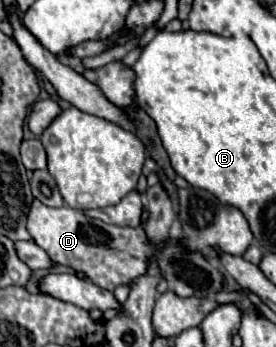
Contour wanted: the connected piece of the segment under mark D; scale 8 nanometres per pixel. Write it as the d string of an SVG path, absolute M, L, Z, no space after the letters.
M34 200L28 214L28 232L32 240L48 252L54 264L70 266L76 272L86 274L88 280L92 280L96 286L114 290L116 286L132 284L138 276L142 276L148 268L148 258L156 252L144 234L146 218L148 212L144 212L142 224L138 228L124 228L88 218L84 210L74 210L68 206L50 208L40 200Z

